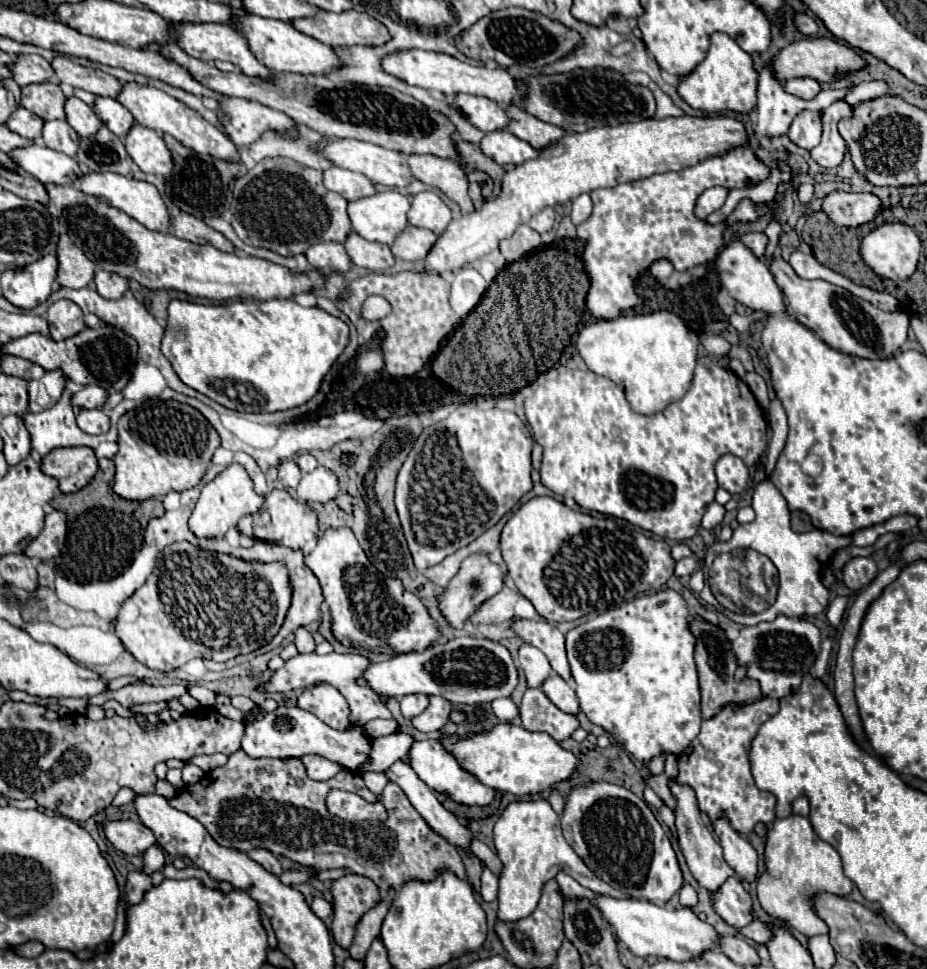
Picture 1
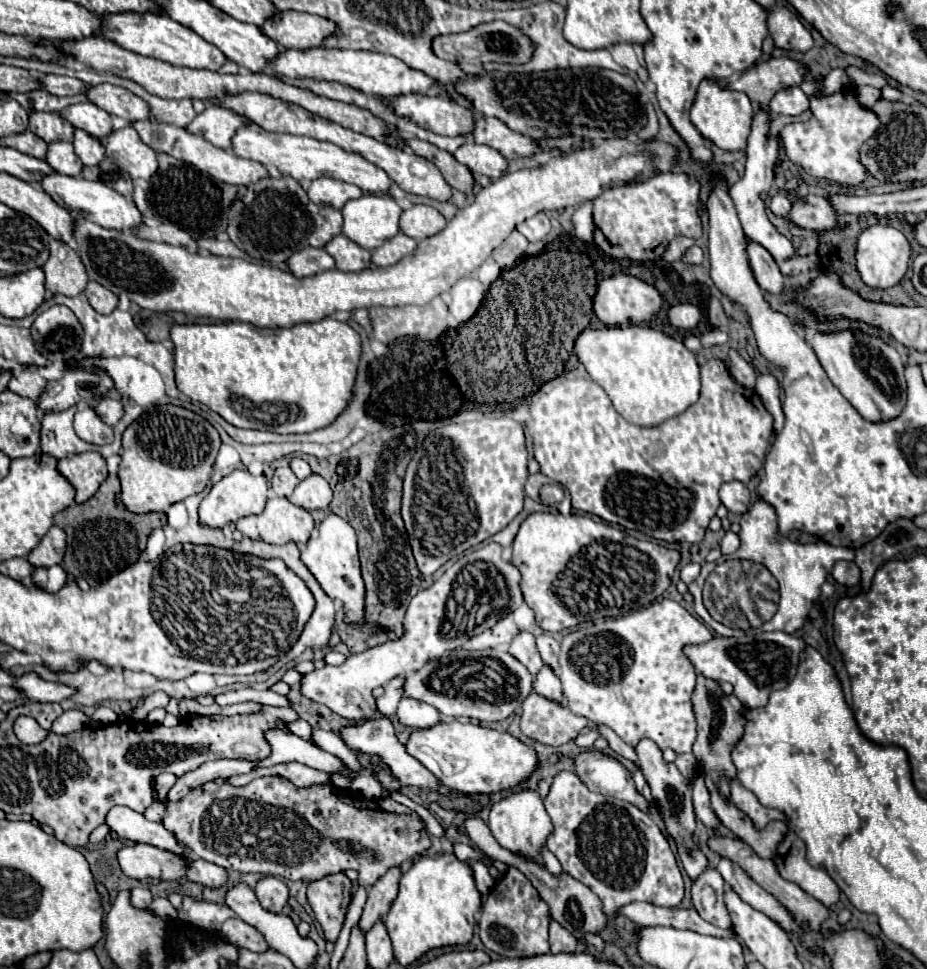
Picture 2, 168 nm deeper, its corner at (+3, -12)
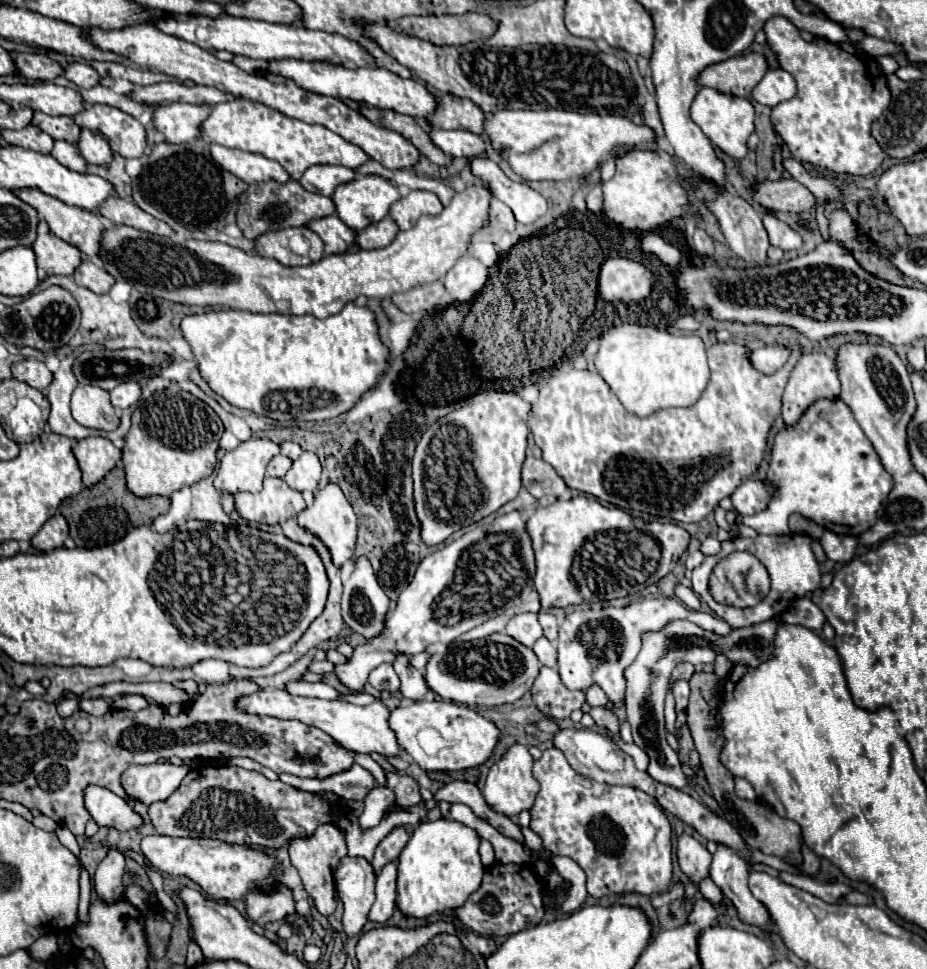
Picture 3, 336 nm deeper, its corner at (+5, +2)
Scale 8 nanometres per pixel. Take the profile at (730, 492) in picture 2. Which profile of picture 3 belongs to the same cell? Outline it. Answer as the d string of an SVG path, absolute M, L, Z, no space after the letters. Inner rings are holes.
M745 480L731 496L735 510L741 516L753 516L763 512L773 496L773 484L767 480Z

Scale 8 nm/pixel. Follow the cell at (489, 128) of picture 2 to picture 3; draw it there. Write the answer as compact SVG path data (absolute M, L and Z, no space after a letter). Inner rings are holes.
M443 94L437 98L437 112L433 112L433 116L427 116L427 120L433 124L433 128L461 128L473 134L483 134L485 114L471 100Z

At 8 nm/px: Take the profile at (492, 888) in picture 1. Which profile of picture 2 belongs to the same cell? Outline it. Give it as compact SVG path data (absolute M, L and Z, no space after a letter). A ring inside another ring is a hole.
M473 862L473 864L471 864L471 868L473 868L473 876L475 876L477 890L479 890L481 894L489 894L489 892L491 892L491 888L495 886L495 880L489 876L489 872L487 872L485 864L481 864L481 862Z

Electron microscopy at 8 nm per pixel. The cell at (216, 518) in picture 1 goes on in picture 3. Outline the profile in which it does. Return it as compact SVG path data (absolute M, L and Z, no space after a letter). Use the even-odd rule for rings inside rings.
M249 438L241 442L235 450L225 452L225 456L219 462L219 472L215 476L215 486L217 490L227 490L231 494L237 494L239 490L245 492L259 492L263 488L263 478L265 478L265 468L267 462L279 454L279 446L267 438Z

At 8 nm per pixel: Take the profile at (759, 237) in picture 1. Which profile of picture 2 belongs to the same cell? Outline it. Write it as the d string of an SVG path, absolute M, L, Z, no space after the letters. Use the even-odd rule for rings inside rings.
M761 108L755 110L753 114L753 126L751 126L751 134L749 134L749 140L747 140L747 148L745 148L745 154L747 154L747 164L745 164L745 174L743 178L739 178L729 194L731 194L731 200L733 200L733 206L739 214L739 220L741 220L741 226L745 230L745 236L763 246L773 258L777 264L781 264L783 260L791 258L795 254L795 248L793 244L781 236L773 224L769 222L767 214L765 214L765 200L767 200L767 192L769 188L773 186L773 166L775 166L775 160L777 160L777 154L779 154L779 138L777 136L769 136L769 128L771 128L771 122L773 122L773 116L771 112L765 112Z

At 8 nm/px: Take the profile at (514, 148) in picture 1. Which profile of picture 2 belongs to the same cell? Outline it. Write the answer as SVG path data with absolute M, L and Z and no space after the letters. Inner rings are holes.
M463 144L455 154L453 154L461 164L469 166L469 170L473 174L485 174L491 180L501 178L507 172L507 158L503 158L503 154L499 154L499 150L491 150L489 146L483 144Z

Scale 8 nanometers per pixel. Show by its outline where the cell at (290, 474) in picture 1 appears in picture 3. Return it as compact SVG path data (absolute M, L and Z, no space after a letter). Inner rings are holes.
M277 454L277 456L273 456L273 460L271 460L269 466L267 466L267 476L283 478L289 468L291 468L291 458L287 458L287 456L283 456L283 454Z

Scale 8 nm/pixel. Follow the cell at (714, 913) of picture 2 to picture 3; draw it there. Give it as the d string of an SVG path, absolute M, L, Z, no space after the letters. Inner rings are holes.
M681 834L677 842L677 862L679 868L687 874L689 880L699 884L705 876L709 876L711 866L711 854L703 844L699 844L693 836Z

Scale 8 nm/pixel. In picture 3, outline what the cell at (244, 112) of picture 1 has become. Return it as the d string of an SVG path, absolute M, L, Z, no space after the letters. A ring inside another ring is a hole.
M165 104L165 106L151 106L153 128L155 132L163 134L165 142L169 144L183 144L199 134L201 122L209 116L211 106L193 106L193 104Z

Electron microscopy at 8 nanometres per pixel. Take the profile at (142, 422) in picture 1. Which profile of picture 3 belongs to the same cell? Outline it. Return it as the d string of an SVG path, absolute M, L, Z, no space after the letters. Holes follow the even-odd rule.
M183 390L155 392L139 404L131 418L131 430L125 436L123 466L127 488L135 496L169 496L183 486L207 478L215 470L215 454L223 422L211 406Z

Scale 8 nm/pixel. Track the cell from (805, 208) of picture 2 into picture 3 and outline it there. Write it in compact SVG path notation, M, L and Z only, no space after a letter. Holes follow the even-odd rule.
M761 180L753 186L753 202L775 212L807 212L815 204L815 196L797 180Z

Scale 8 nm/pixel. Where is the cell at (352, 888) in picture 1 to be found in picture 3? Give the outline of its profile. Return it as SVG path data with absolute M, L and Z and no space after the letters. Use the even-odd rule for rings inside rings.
M321 824L321 826L317 826L317 832L313 832L313 836L309 836L305 840L291 840L287 848L289 848L289 858L291 858L293 866L299 870L303 886L309 892L309 896L313 898L317 910L325 916L333 914L333 910L337 906L333 870L339 864L339 860L343 856L347 856L347 846L345 846L345 838L343 838L341 830L333 824Z

